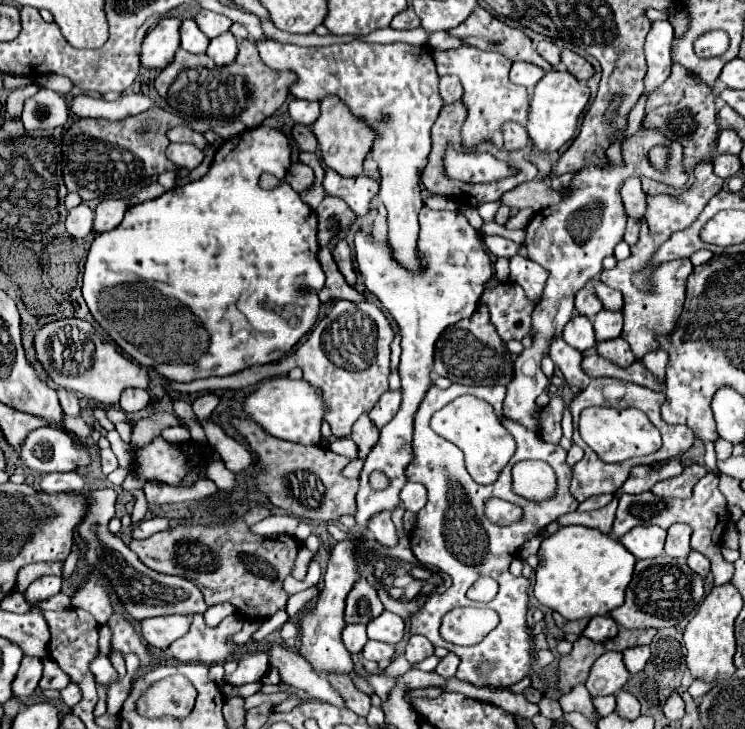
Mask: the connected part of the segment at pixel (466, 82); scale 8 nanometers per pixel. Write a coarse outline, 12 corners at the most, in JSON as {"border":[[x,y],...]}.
{"border":[[472,46],[432,52],[438,74],[456,74],[468,116],[464,148],[502,124],[528,122],[528,92],[512,62]]}

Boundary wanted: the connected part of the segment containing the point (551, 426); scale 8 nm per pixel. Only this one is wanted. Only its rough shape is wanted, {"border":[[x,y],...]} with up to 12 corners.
{"border":[[551,397],[540,412],[544,442],[562,436],[562,397]]}

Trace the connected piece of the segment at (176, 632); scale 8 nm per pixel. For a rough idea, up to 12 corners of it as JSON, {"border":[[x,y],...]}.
{"border":[[192,616],[142,620],[148,644],[166,650],[190,630]]}

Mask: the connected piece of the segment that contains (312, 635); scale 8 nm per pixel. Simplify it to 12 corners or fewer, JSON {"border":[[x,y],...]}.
{"border":[[338,542],[324,588],[304,614],[300,654],[320,674],[352,672],[340,632],[344,600],[358,580],[354,544]]}

